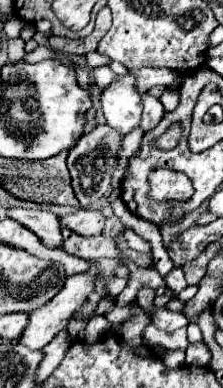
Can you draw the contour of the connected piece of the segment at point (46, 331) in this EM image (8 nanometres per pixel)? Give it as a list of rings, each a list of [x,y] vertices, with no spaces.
[[[91,263],[89,273],[69,277],[69,279],[65,281],[63,289],[61,289],[49,303],[45,303],[45,305],[39,307],[39,309],[33,309],[33,311],[29,313],[29,323],[27,323],[25,331],[21,333],[21,337],[19,337],[17,341],[19,341],[21,345],[29,347],[29,349],[35,349],[35,351],[37,351],[37,349],[43,349],[59,331],[67,329],[69,319],[81,309],[83,301],[85,301],[87,295],[93,291],[93,281],[97,281],[97,265],[95,265],[95,263]]]

